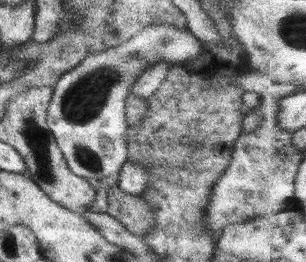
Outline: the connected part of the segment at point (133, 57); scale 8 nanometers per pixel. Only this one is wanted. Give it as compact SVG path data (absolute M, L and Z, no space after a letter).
M153 21L127 41L109 47L107 50L89 54L79 65L63 73L55 83L47 109L46 124L71 172L93 184L109 176L117 177L128 157L127 130L129 127L125 100L132 85L147 68L157 62L183 63L202 54L200 40L195 38L187 27L175 27L169 23Z

